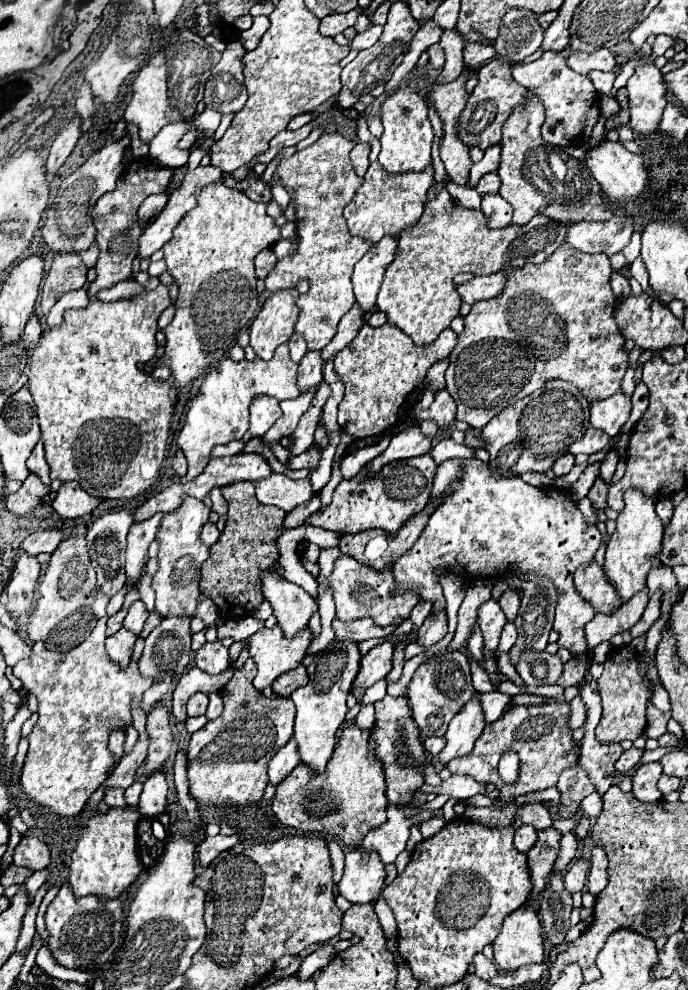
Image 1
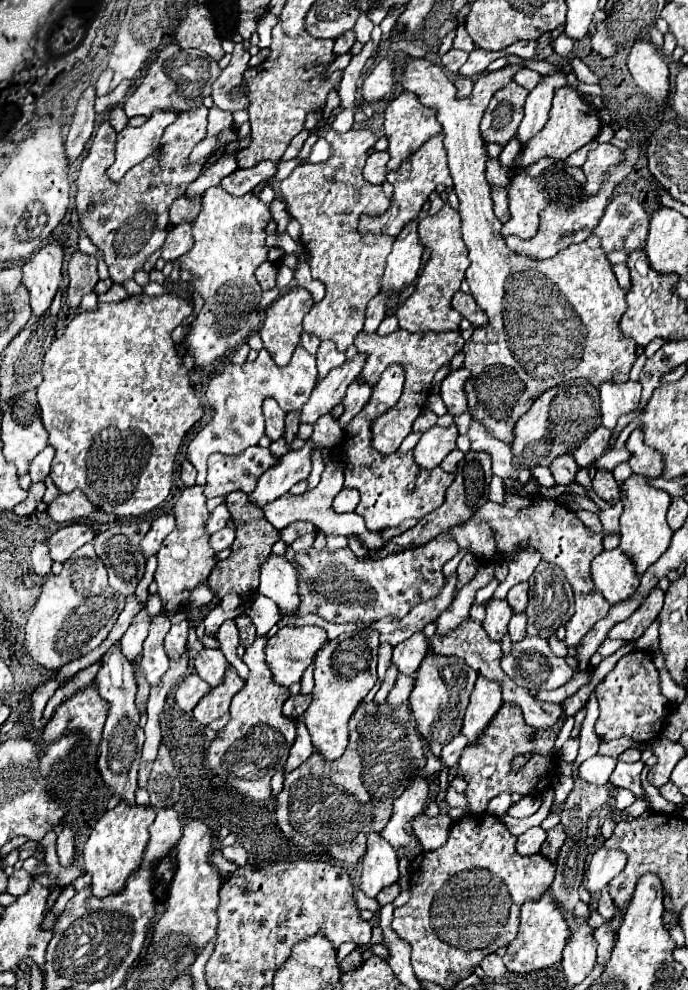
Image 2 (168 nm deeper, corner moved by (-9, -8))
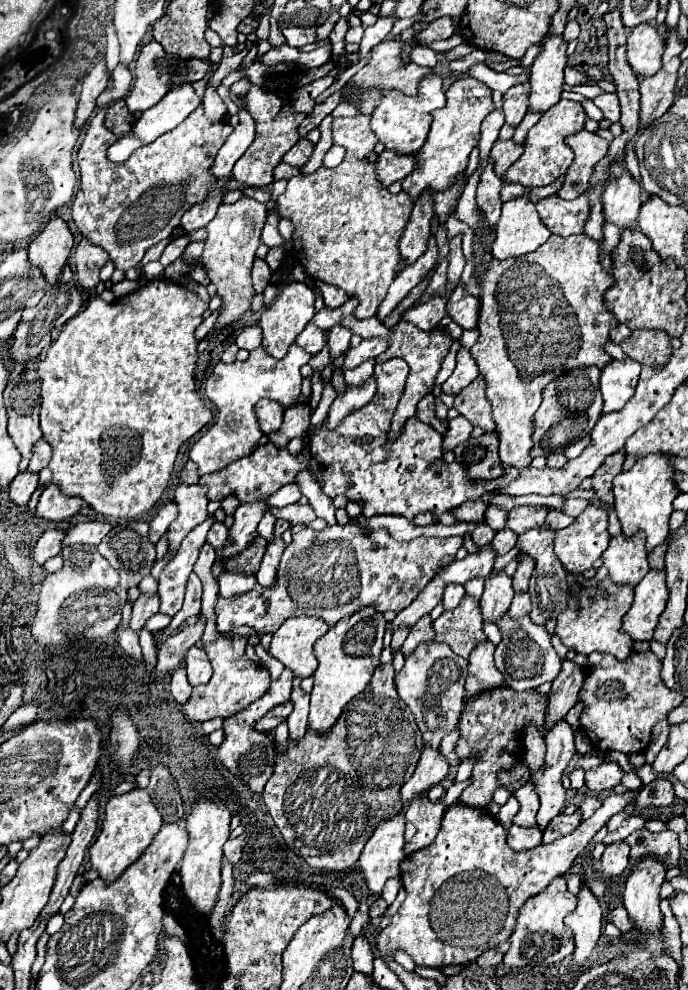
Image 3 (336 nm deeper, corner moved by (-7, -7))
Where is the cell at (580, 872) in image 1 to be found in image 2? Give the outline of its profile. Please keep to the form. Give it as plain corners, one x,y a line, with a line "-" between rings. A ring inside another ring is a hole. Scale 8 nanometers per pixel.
597,850
587,868
587,890
599,892
613,880
613,876
617,876
625,868
625,862
627,856
619,850

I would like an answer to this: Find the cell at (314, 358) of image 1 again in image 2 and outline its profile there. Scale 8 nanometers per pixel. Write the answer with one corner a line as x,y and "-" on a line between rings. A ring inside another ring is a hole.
321,342
319,352
317,352
317,380
323,380
323,376
327,376
327,372
331,372
333,368
341,366
345,362
345,354
337,352
333,342

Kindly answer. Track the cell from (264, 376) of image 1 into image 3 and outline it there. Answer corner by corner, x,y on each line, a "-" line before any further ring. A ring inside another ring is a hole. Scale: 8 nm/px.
295,343
289,347
289,353
283,359
273,359
263,347
257,347
249,353
247,361
235,361
229,365
217,363
203,386
195,383
195,391
197,391
199,399
205,403
205,407
213,415
209,421
213,425
191,447
191,453
189,453
189,457
199,465
199,475
219,471
219,469
227,467
229,463
233,463
235,459
249,455
257,447
257,441
263,437
263,433
261,433
257,417
253,413
255,403
259,399
267,397
267,399
277,401
283,407
293,407
301,395
301,383
303,383
301,367
307,365
309,359
311,359
311,355
-
205,391
207,391
207,396
-
207,397
217,407
217,417
214,417
211,402

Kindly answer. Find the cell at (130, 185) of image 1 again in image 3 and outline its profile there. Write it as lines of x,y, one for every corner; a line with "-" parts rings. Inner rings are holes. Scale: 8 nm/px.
197,107
179,127
133,151
133,157
123,165
115,165
109,161
107,149
121,135
111,133
103,125
105,113
105,109
99,109
89,121
77,153
81,183
73,197
71,217
83,237
105,249
117,269
127,271
141,263
149,247
171,237
173,229
179,227
183,211
193,207
193,203
201,203
209,187
219,181
209,175
209,167
213,167
213,159
233,127
227,121
209,121
203,107

